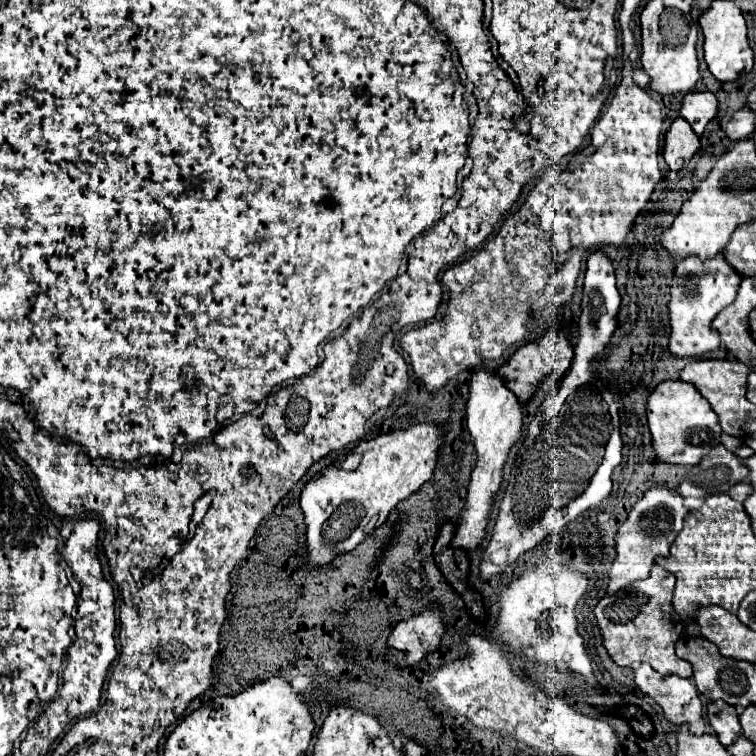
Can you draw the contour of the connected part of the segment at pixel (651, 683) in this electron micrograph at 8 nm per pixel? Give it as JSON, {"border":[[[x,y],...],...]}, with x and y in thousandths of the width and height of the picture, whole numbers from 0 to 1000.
{"border":[[[844,878],[839,884],[839,902],[847,910],[849,918],[860,921],[876,939],[878,950],[889,958],[913,958],[913,968],[921,974],[931,971],[931,934],[926,926],[923,913],[918,910],[915,899],[899,897],[899,894],[876,894],[868,886],[862,886],[857,878]]]}

